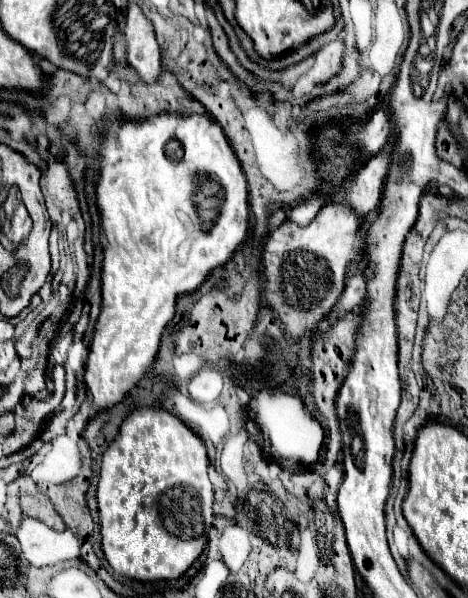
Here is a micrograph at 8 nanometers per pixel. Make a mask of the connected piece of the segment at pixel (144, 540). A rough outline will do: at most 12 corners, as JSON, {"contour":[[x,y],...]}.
{"contour":[[136,409],[102,455],[114,573],[178,579],[214,489],[202,439]]}

